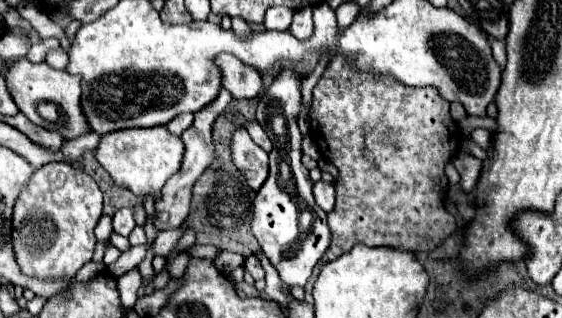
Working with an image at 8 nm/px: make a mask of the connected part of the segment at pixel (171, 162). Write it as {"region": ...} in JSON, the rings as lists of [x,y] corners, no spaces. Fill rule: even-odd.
{"region":[[[166,127],[150,129],[122,129],[104,135],[96,147],[98,163],[110,173],[112,181],[118,187],[132,191],[134,195],[154,195],[160,197],[160,189],[168,177],[172,177],[184,155],[184,143],[180,137],[166,131]]]}

